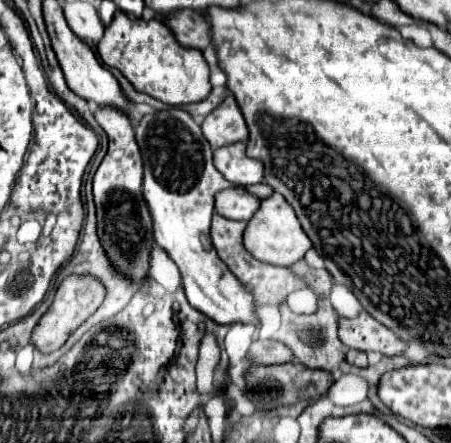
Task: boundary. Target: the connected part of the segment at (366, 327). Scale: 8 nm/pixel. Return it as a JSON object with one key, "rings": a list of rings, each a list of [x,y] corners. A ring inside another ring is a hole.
{"rings":[[[361,314],[355,320],[339,320],[339,338],[343,344],[363,352],[381,352],[387,356],[403,354],[407,342],[397,338],[389,328],[381,328],[381,322],[369,314]]]}

